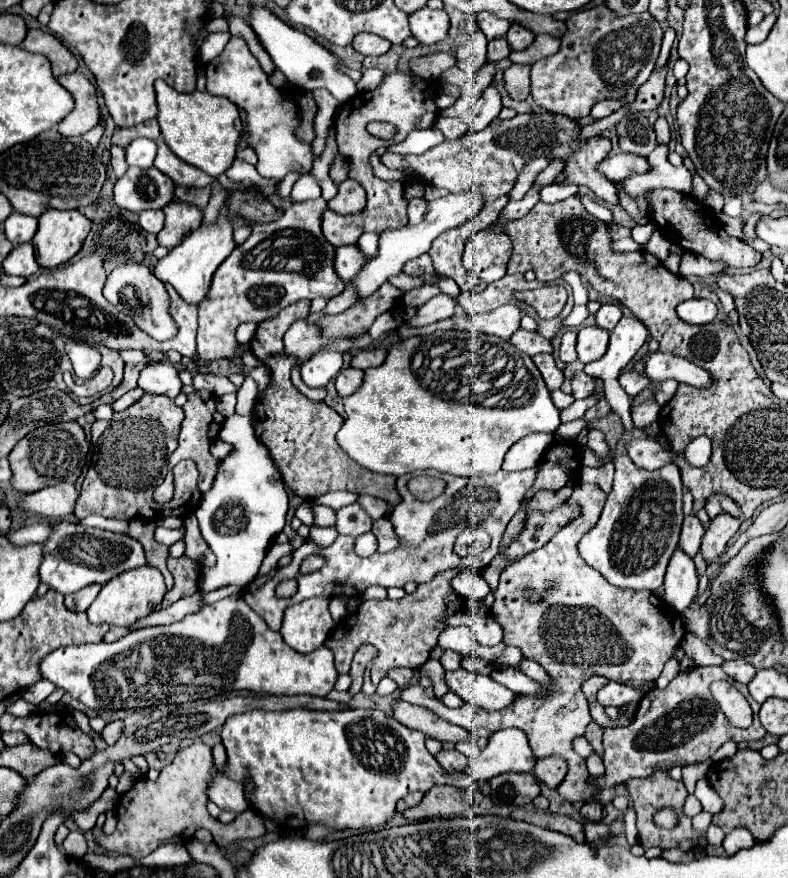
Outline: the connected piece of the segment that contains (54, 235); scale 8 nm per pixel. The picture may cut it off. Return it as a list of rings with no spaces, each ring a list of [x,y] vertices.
[[[50,208],[48,212],[44,212],[40,216],[38,232],[32,238],[36,262],[42,268],[50,268],[50,270],[66,264],[70,258],[74,258],[82,250],[82,244],[84,244],[88,232],[90,232],[90,220],[82,212],[78,212],[78,210],[52,210]]]

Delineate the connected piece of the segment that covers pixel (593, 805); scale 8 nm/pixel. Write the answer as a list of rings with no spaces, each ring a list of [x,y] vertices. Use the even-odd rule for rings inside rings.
[[[586,802],[582,808],[580,808],[580,814],[586,818],[586,820],[600,820],[602,818],[602,806],[598,802]]]

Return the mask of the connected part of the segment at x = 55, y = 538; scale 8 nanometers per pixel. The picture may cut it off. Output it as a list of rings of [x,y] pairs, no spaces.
[[[60,520],[50,526],[52,526],[52,532],[48,540],[42,544],[44,560],[40,566],[40,580],[50,590],[60,592],[64,596],[74,594],[90,584],[106,584],[114,576],[146,564],[146,554],[142,544],[128,534],[90,528],[68,520]]]

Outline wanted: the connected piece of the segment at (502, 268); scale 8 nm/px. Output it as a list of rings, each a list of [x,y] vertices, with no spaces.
[[[478,232],[466,240],[464,248],[464,268],[486,284],[500,280],[506,274],[506,264],[512,256],[512,242],[506,234],[494,236],[488,232]]]

